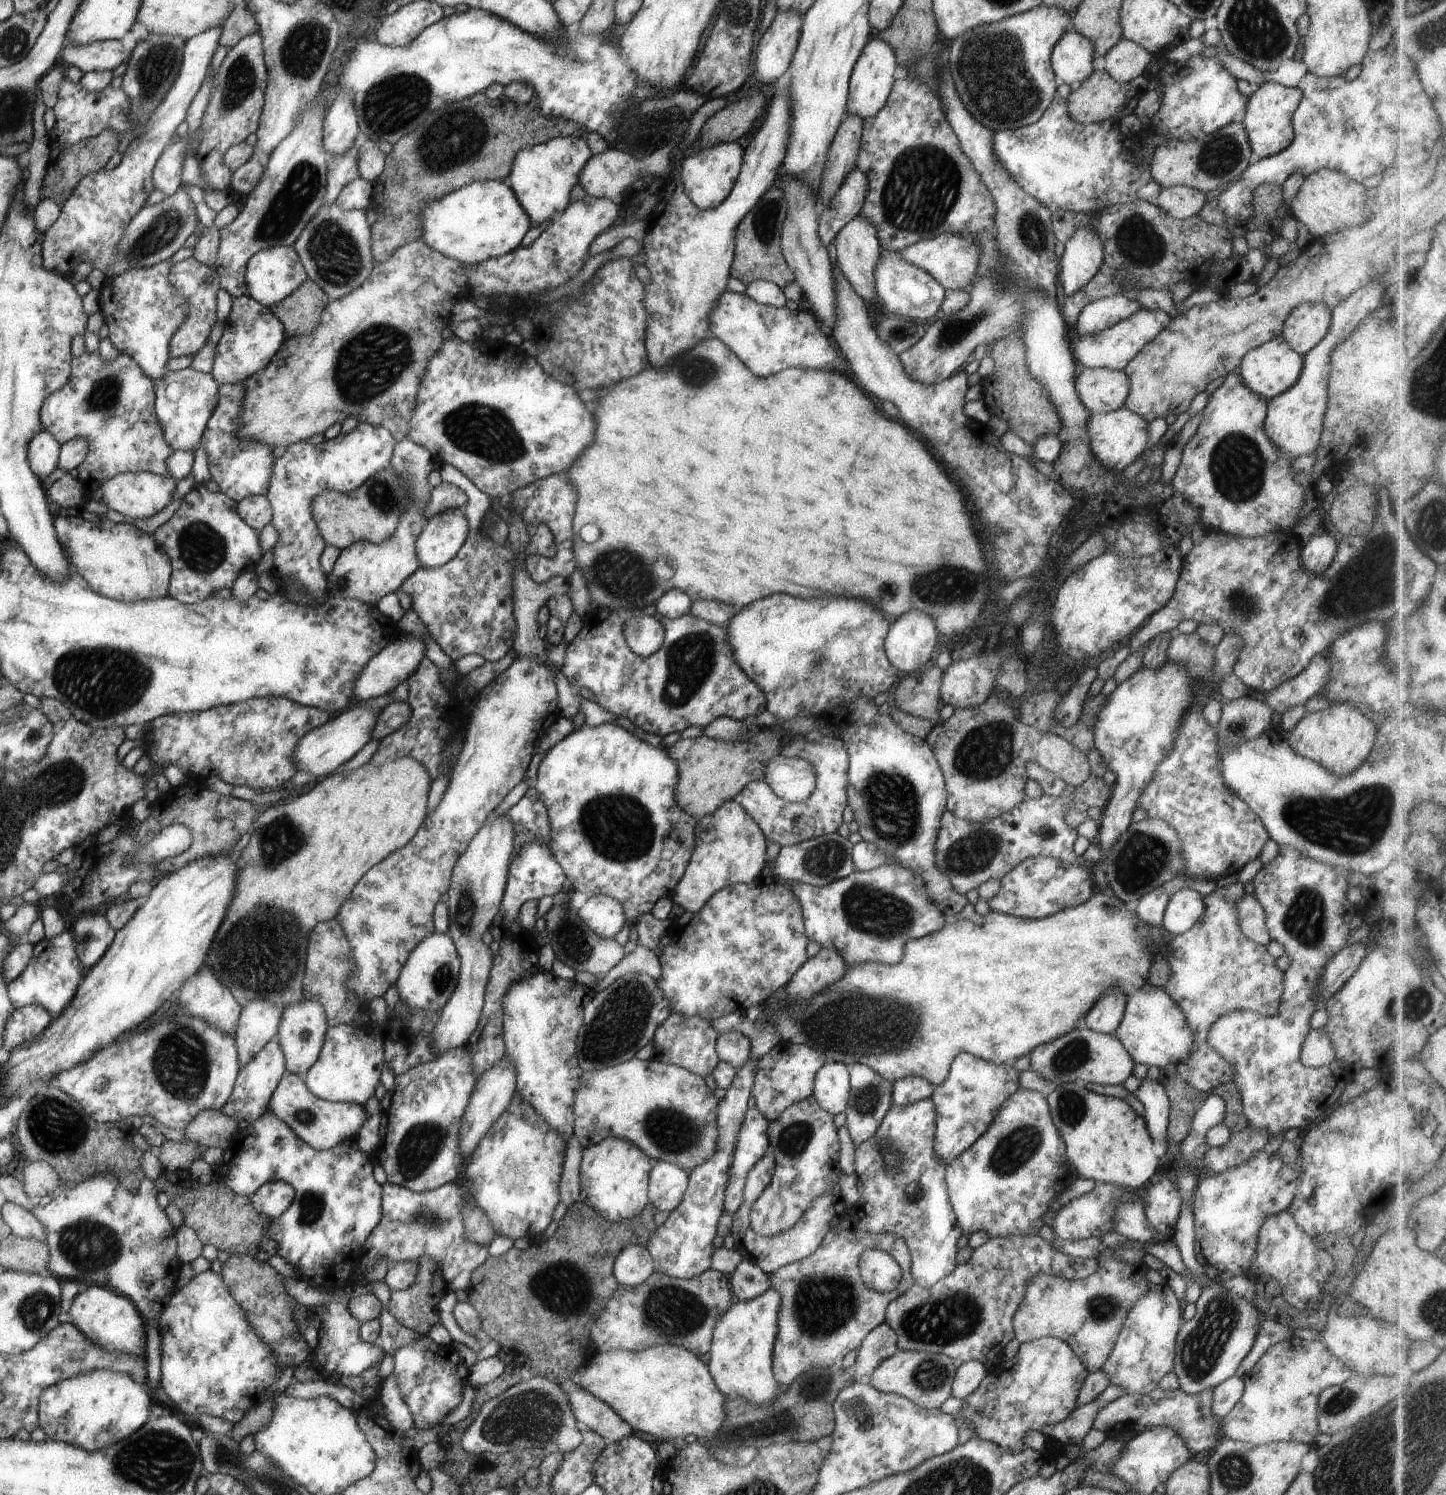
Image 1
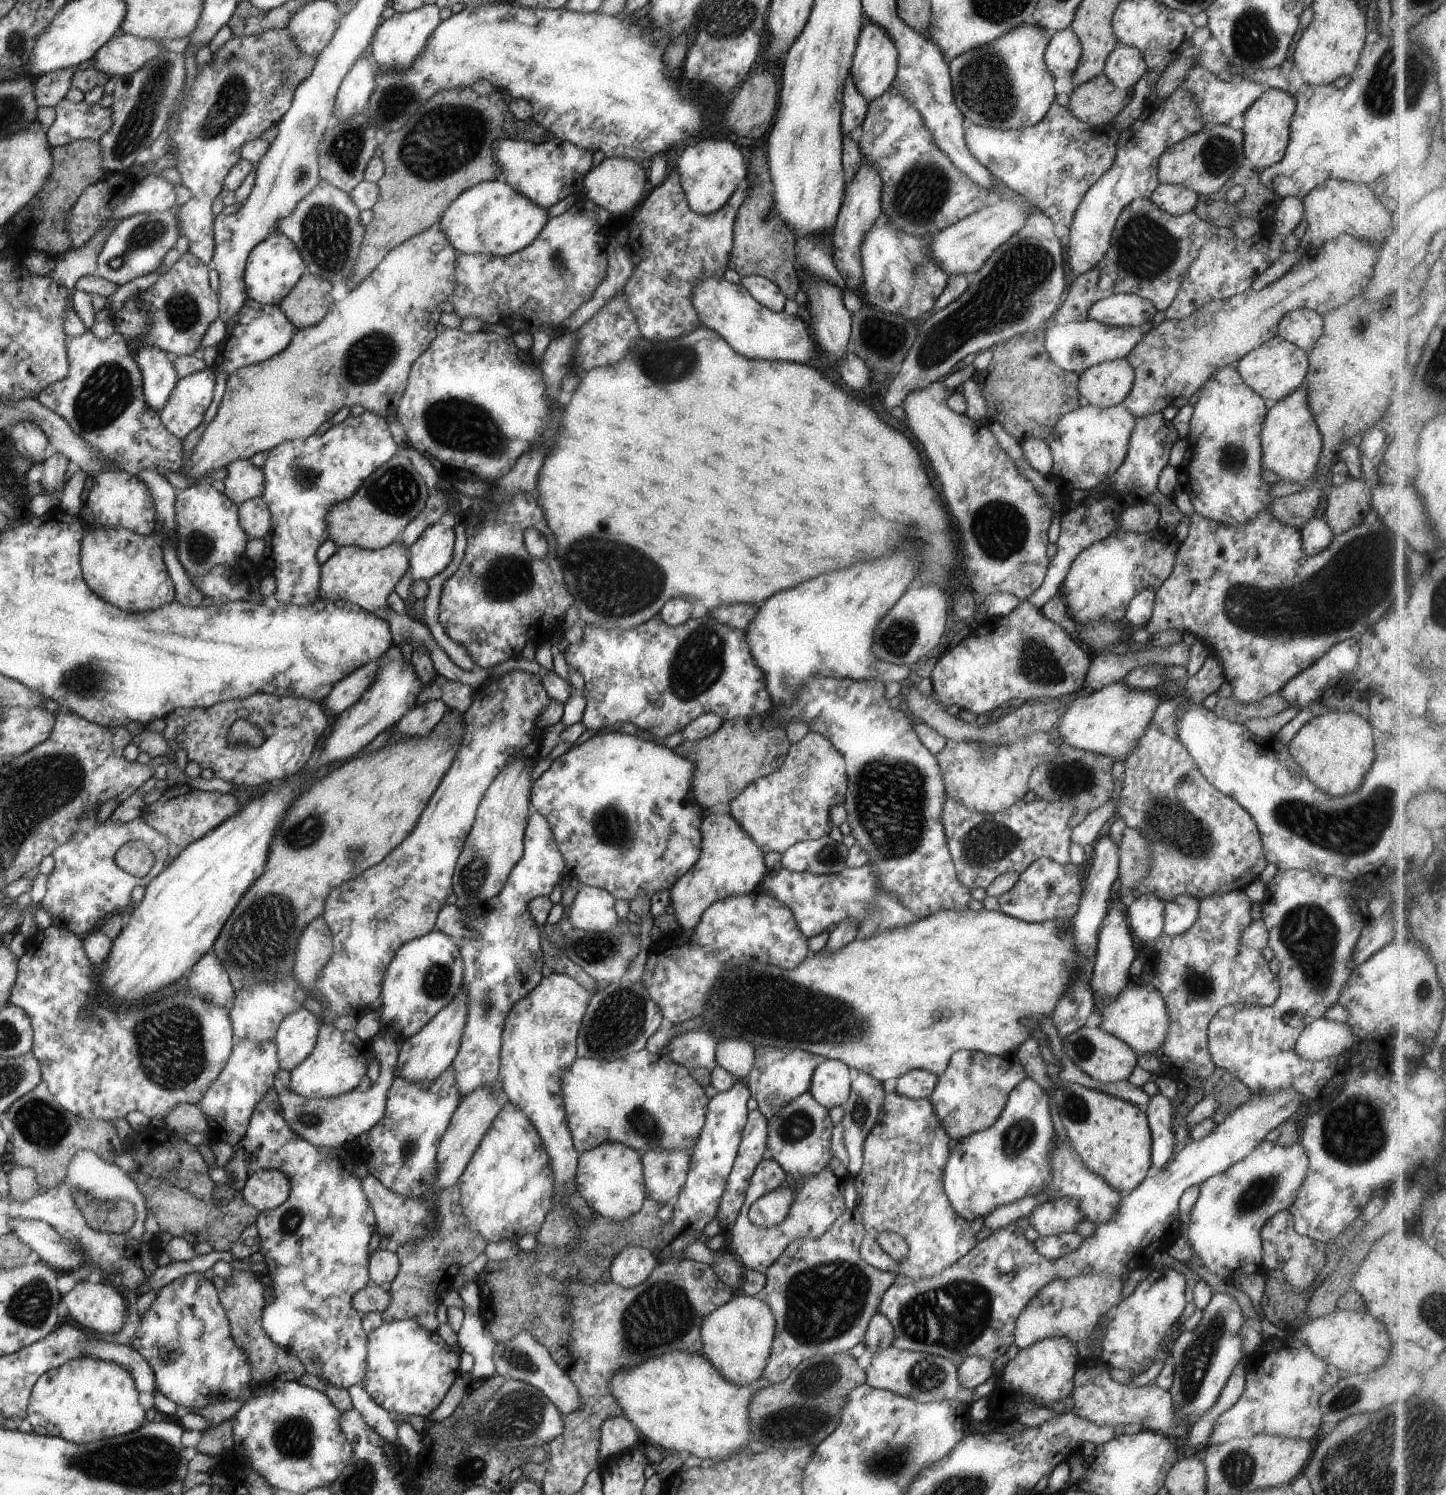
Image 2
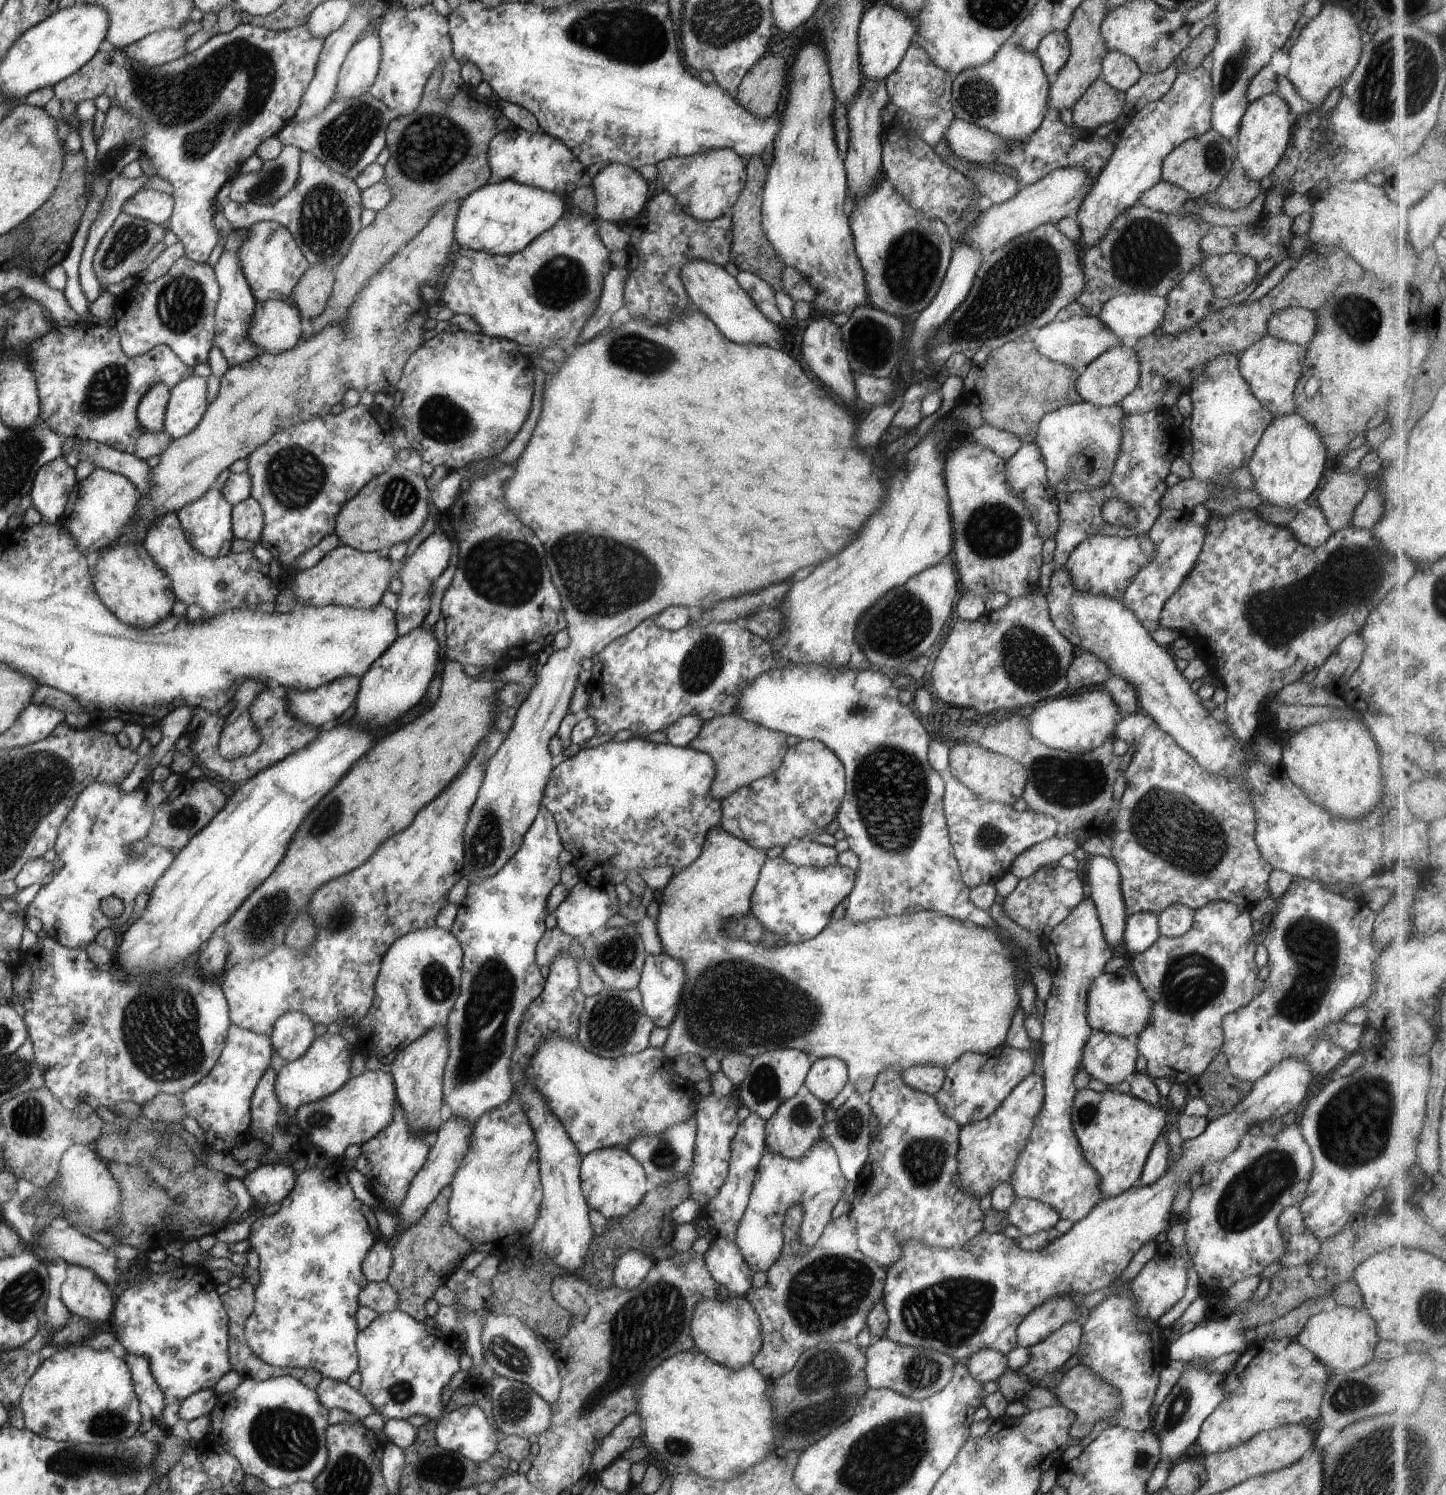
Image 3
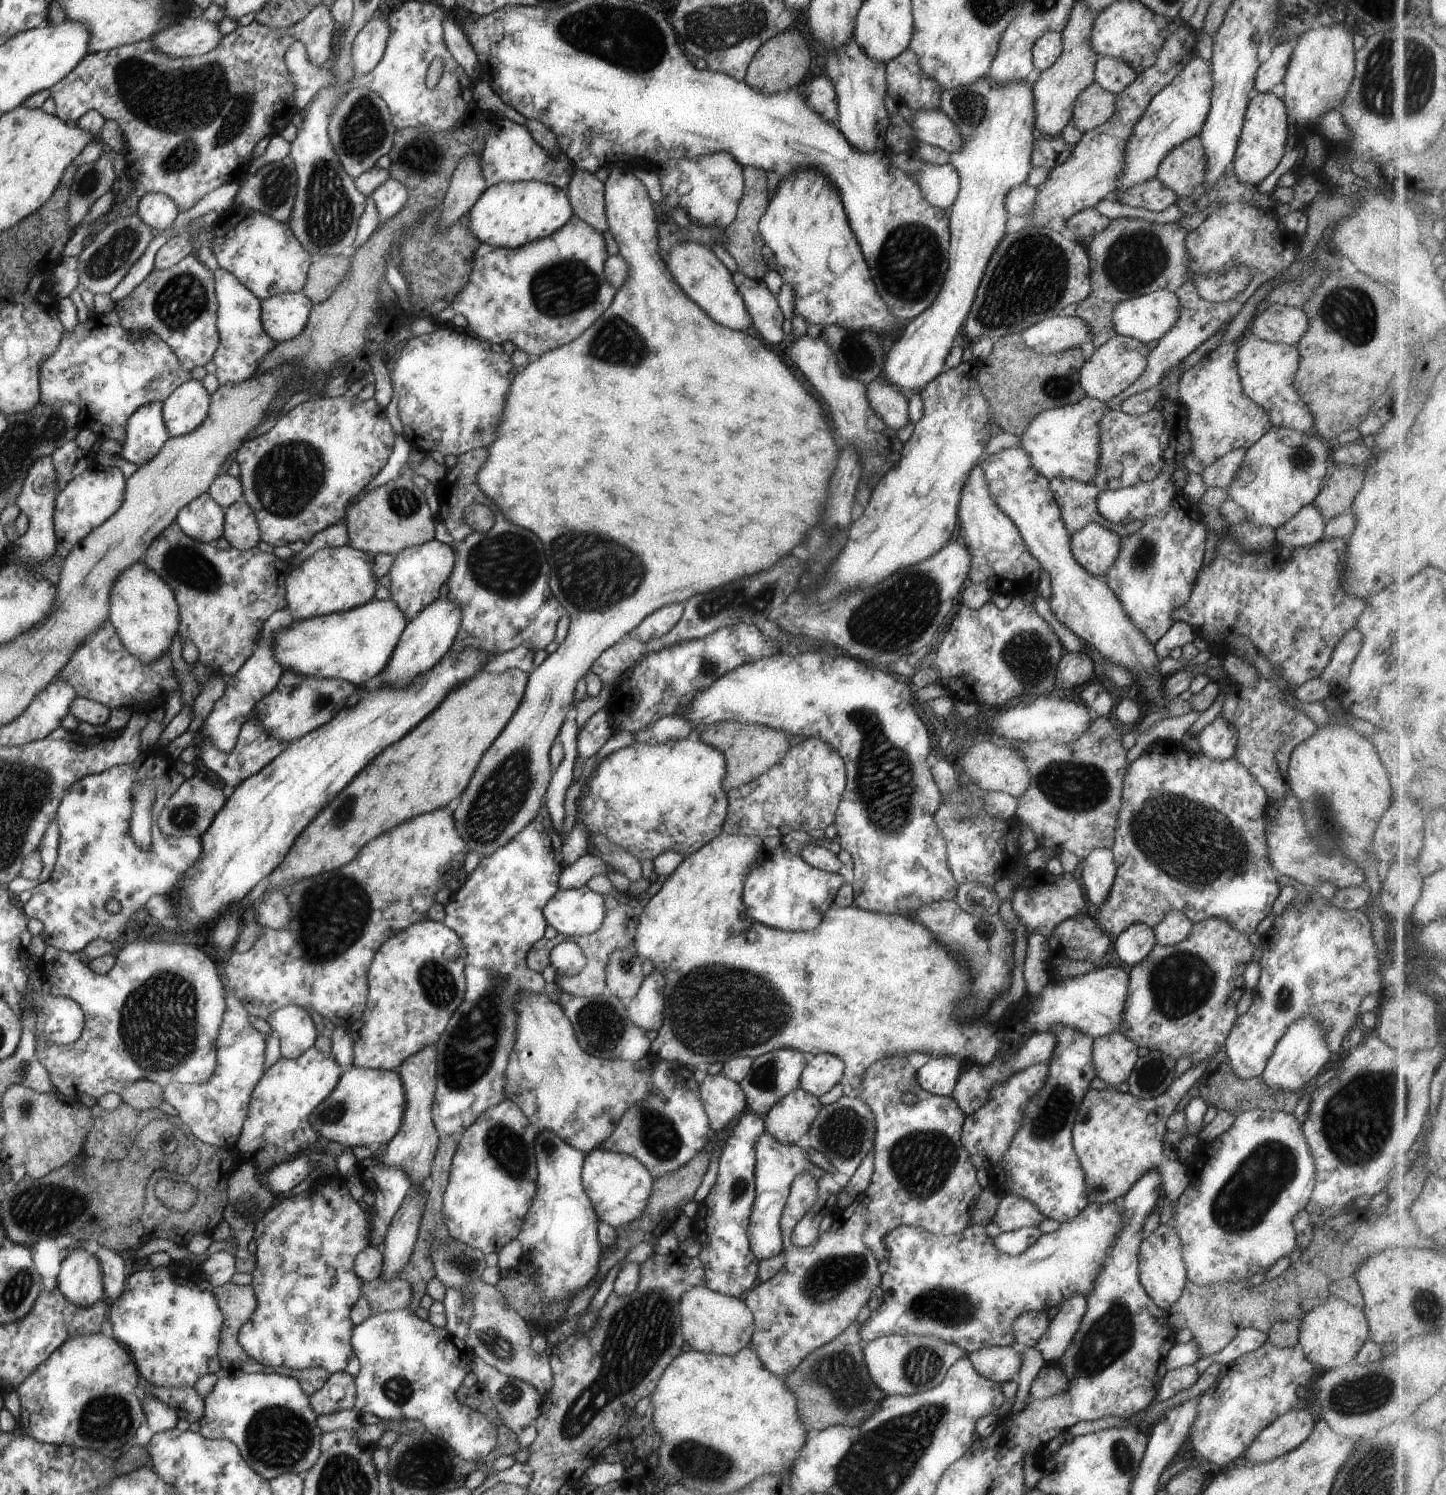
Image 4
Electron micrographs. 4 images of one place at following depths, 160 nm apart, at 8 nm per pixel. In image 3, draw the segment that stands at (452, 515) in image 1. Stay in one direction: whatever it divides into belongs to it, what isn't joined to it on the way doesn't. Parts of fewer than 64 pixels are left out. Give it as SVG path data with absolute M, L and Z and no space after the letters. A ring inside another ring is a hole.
M436 531L418 546L402 566L399 565L397 578L400 579L403 586L397 594L398 608L396 608L395 614L396 622L399 623L400 636L405 636L410 630L423 625L427 615L431 613L430 588L432 588L432 582L448 568L450 554L452 554L452 542L443 532Z

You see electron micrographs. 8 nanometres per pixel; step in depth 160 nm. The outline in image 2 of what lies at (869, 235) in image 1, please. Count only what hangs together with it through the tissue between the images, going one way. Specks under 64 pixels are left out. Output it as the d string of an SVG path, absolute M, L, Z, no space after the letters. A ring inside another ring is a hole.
M862 163L855 179L846 187L845 196L833 228L833 261L843 275L848 288L860 288L865 282L861 265L861 246L868 231L882 216L881 207L882 181L880 175L871 165Z

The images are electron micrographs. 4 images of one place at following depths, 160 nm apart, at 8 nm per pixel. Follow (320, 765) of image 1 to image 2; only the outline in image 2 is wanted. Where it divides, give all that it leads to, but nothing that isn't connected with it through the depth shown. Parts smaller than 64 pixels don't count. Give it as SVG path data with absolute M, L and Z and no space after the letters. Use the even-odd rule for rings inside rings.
M392 646L387 650L381 660L381 668L377 673L376 682L367 690L356 705L338 715L328 738L324 740L321 748L321 761L343 764L354 756L361 754L361 750L376 739L377 736L387 730L389 726L396 724L416 703L421 688L425 685L414 667L406 664L401 648Z

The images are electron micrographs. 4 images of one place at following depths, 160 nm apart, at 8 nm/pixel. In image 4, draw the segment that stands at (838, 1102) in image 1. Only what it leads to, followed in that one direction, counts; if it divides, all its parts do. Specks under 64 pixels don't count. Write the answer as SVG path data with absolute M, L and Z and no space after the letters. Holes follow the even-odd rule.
M827 1053L809 1056L799 1079L799 1088L820 1097L840 1083L844 1070L844 1062L838 1056Z

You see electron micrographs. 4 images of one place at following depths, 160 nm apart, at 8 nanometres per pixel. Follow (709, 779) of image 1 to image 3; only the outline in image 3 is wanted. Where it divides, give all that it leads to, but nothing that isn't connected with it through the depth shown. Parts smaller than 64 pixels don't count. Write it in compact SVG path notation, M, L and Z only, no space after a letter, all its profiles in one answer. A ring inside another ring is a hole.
M738 714L716 716L702 722L700 734L690 742L689 748L708 754L716 764L714 782L710 786L710 796L722 801L726 796L753 781L769 776L780 768L789 750L787 735L764 728L760 724L748 722Z

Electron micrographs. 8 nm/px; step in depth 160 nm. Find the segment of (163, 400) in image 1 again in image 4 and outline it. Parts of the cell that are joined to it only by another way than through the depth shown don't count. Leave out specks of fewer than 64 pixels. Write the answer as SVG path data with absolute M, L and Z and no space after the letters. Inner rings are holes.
M192 379L184 382L162 402L163 419L171 437L183 437L199 429L208 417L210 394L204 390L202 381Z

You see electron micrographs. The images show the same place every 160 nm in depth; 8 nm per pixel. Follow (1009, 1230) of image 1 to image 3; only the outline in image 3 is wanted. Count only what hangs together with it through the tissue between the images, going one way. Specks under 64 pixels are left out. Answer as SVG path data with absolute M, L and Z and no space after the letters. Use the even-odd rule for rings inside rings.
M1030 1074L1006 1096L1004 1102L988 1118L961 1127L956 1172L964 1190L981 1199L984 1194L992 1195L994 1188L1001 1182L1010 1181L1016 1158L1020 1150L1024 1150L1028 1144L1028 1136L1034 1128L1034 1118L1044 1102L1044 1094L1043 1076Z

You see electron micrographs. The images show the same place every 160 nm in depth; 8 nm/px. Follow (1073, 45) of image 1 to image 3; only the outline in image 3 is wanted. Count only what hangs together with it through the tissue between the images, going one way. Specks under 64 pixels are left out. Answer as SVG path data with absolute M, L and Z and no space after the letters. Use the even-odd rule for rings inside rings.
M1055 31L1040 42L1035 51L1036 58L1040 60L1044 73L1049 80L1056 78L1058 70L1064 68L1070 56L1070 44L1064 31Z

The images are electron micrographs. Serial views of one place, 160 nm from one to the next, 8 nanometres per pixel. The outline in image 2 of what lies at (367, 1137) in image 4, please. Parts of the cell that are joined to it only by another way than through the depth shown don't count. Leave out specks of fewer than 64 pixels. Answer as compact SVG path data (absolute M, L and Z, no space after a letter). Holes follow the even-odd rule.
M381 1031L381 1037L374 1037L371 1041L371 1050L376 1056L381 1069L378 1080L365 1091L354 1089L350 1093L339 1097L309 1099L296 1094L290 1086L290 1073L283 1068L279 1070L273 1084L278 1102L282 1109L282 1116L292 1127L292 1130L304 1140L317 1147L337 1148L351 1146L358 1138L366 1133L384 1116L387 1108L387 1094L395 1080L395 1062L398 1061L401 1041L394 1033Z

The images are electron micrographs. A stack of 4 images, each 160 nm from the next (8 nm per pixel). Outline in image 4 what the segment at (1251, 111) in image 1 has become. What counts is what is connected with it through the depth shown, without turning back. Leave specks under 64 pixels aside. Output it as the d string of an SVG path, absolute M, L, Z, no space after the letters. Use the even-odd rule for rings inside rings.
M1259 93L1248 102L1244 125L1234 158L1234 176L1242 183L1256 187L1285 158L1288 138L1287 110L1284 102L1273 93Z

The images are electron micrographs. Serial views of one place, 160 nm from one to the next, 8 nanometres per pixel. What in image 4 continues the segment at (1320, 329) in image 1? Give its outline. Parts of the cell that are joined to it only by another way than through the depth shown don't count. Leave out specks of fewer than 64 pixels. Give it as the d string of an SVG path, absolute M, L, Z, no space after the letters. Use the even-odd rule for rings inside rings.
M1272 304L1256 314L1249 323L1248 332L1262 341L1297 346L1308 330L1308 318L1300 307Z

